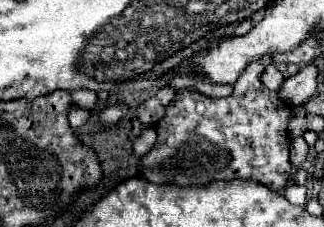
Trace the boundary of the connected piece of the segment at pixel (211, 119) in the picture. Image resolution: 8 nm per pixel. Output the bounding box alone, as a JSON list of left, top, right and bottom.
[140,55,294,193]

